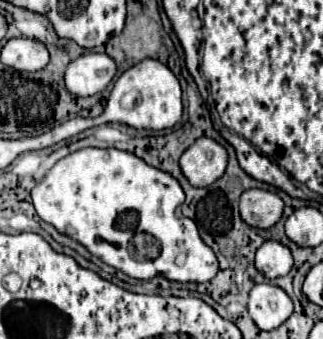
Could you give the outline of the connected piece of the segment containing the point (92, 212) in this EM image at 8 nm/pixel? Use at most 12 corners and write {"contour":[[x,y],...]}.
{"contour":[[115,148],[61,158],[37,216],[131,278],[219,264],[179,182]]}

